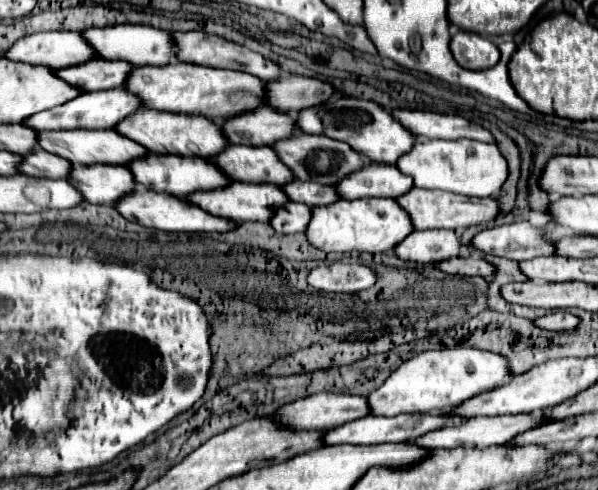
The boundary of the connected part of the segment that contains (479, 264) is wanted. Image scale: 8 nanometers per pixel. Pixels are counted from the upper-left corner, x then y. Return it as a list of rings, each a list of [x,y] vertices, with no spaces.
[[[456,256],[450,260],[442,260],[438,264],[434,264],[436,268],[440,268],[446,274],[464,274],[464,276],[482,276],[482,278],[490,278],[494,274],[494,268],[490,264],[486,264],[486,260],[482,258],[472,258],[472,256]]]

